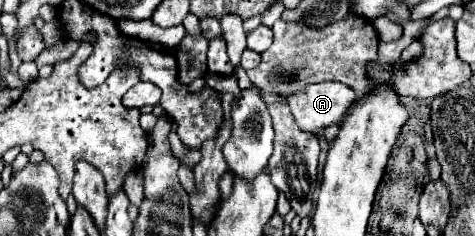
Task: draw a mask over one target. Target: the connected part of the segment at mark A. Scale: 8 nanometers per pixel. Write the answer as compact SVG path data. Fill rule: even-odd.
M340 81L306 85L286 97L290 111L302 131L318 133L328 125L338 125L354 101L354 91Z

